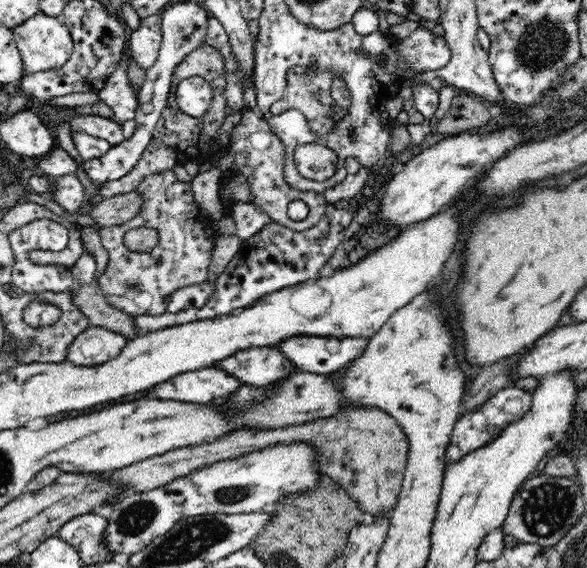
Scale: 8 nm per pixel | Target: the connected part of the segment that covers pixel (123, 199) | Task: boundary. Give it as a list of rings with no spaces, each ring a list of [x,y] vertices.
[[[137,191],[117,194],[92,205],[88,214],[102,227],[118,226],[136,217],[142,203],[143,198]]]

